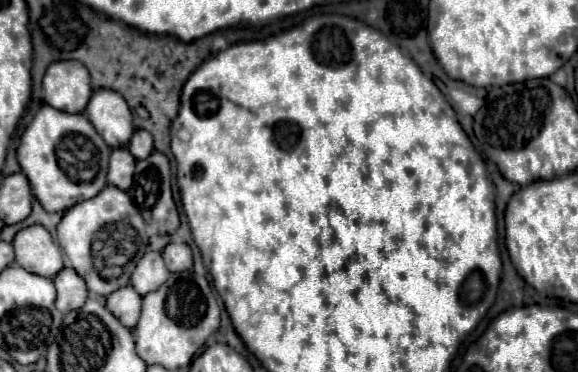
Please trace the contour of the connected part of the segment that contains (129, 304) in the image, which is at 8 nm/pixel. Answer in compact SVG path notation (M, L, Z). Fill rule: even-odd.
M124 286L116 292L112 292L106 298L106 308L126 326L126 328L134 328L138 318L140 318L140 310L142 310L142 296L136 294L136 290L132 290L132 286Z

